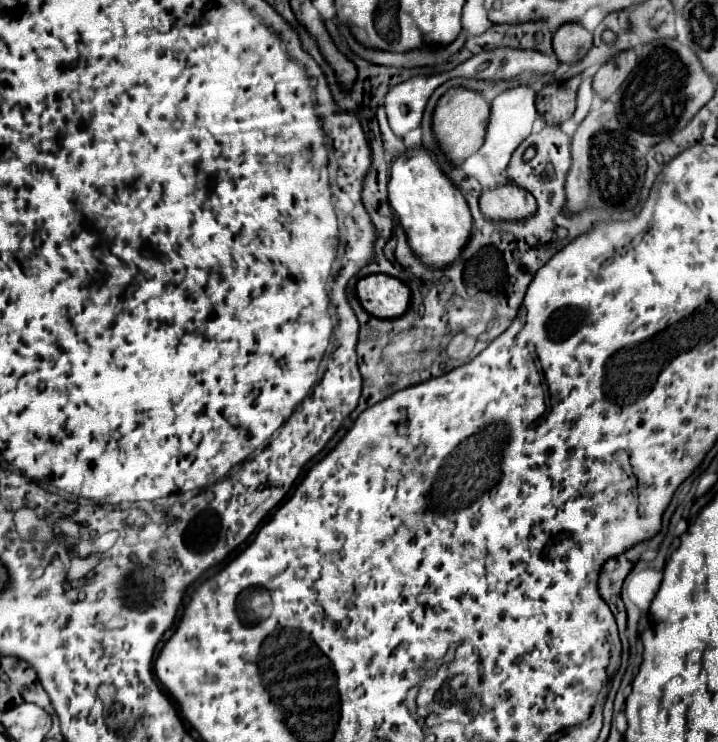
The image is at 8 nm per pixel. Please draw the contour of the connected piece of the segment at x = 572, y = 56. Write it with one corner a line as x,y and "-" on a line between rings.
566,23
556,31
552,45
558,63
578,63
592,47
592,33
578,23

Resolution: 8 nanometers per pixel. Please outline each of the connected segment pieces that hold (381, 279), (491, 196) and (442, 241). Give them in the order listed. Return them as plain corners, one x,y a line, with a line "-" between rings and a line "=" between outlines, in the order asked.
388,275
362,277
356,283
356,295
364,311
382,319
400,317
410,303
408,287
396,277
=
502,183
494,191
484,191
480,211
490,221
522,221
536,213
536,199
512,183
=
408,151
392,163
388,201
406,233
408,247
422,263
432,269
444,269
460,259
460,251
472,231
472,215
462,193
450,179
446,179
440,167
430,159
428,151

